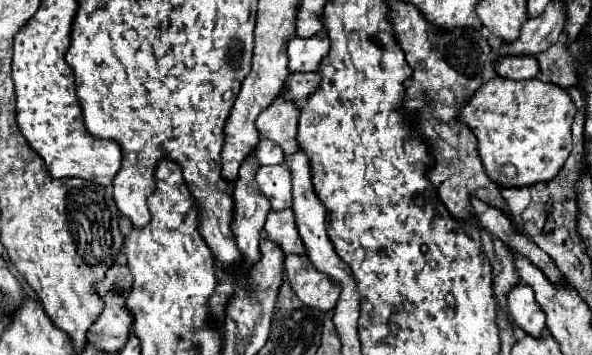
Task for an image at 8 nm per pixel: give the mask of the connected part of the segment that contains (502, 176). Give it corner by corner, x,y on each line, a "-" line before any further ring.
502,57
494,63
494,71
500,77
480,85
460,105
458,121
476,135
486,173
500,187
530,187
538,181
550,181
572,149
570,127
576,107
570,95
554,83
534,79
540,71
534,57

